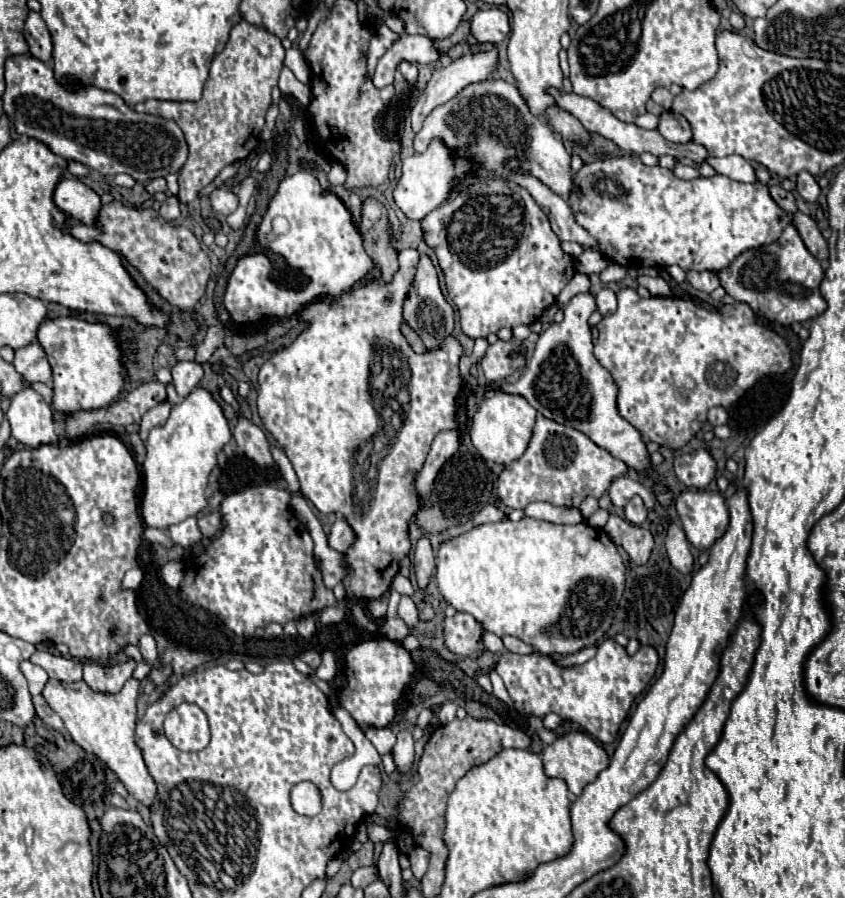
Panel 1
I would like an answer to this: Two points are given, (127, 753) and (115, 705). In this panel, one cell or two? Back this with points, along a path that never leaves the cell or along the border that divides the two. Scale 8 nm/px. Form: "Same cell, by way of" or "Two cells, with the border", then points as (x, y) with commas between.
Same cell, by way of (120, 731)

